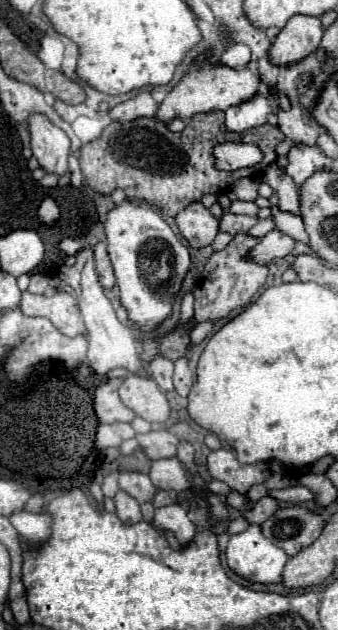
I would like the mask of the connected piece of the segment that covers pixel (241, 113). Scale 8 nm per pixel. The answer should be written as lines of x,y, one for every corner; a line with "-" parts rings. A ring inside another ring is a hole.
269,90
267,96
263,94
255,94
251,100
239,104
239,106
231,106
229,110
225,110
225,128
229,132
245,132
249,128
261,126
267,122
267,114
275,112
277,108
289,108
289,100
283,96
277,96
275,90

